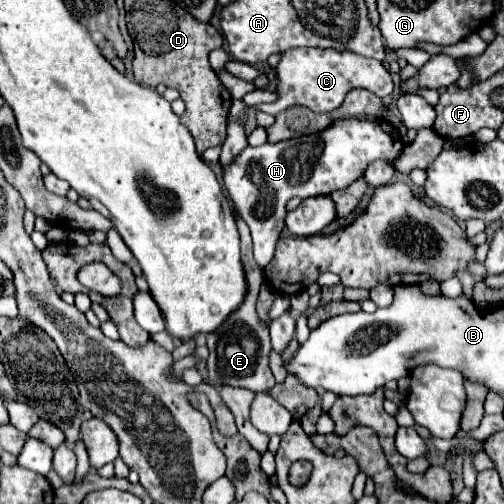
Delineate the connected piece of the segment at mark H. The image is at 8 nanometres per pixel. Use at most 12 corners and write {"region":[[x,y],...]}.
{"region":[[380,119],[242,149],[222,171],[260,267],[286,203],[330,195],[394,161]]}

